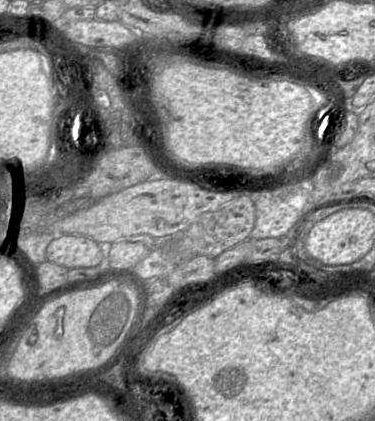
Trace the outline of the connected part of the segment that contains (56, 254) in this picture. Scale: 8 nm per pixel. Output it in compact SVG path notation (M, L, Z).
M61 234L46 248L46 260L68 269L93 267L102 261L99 245L81 234Z

